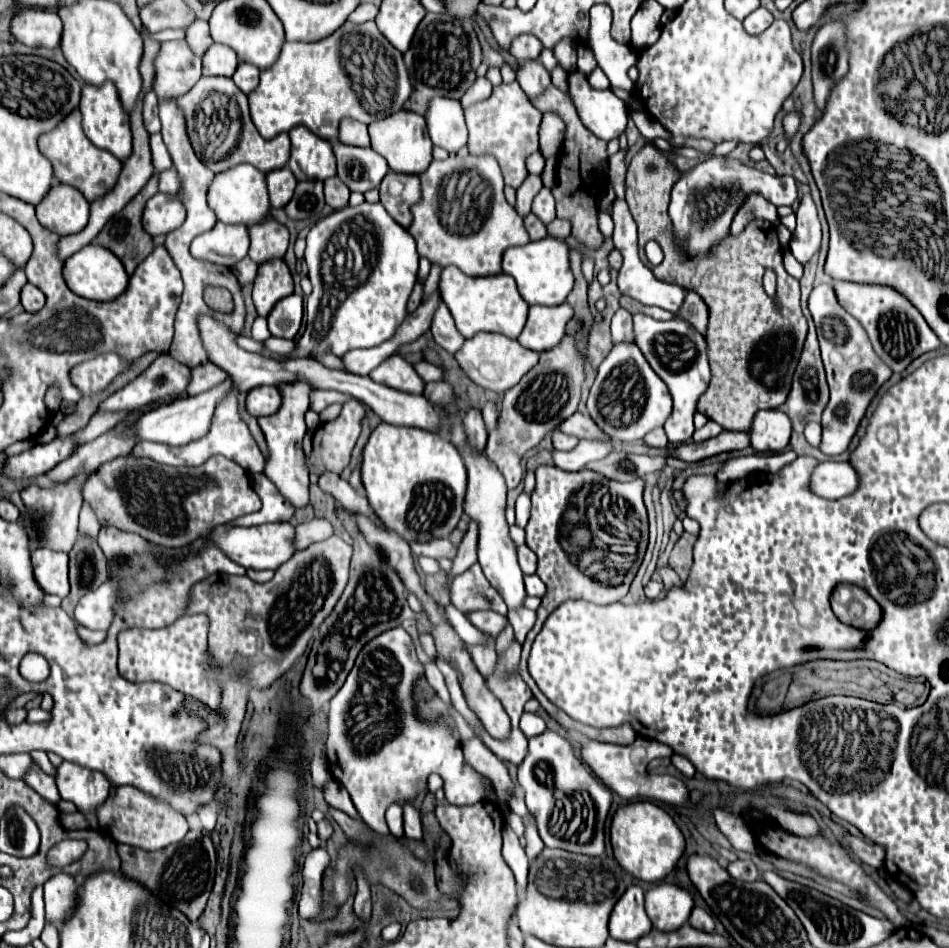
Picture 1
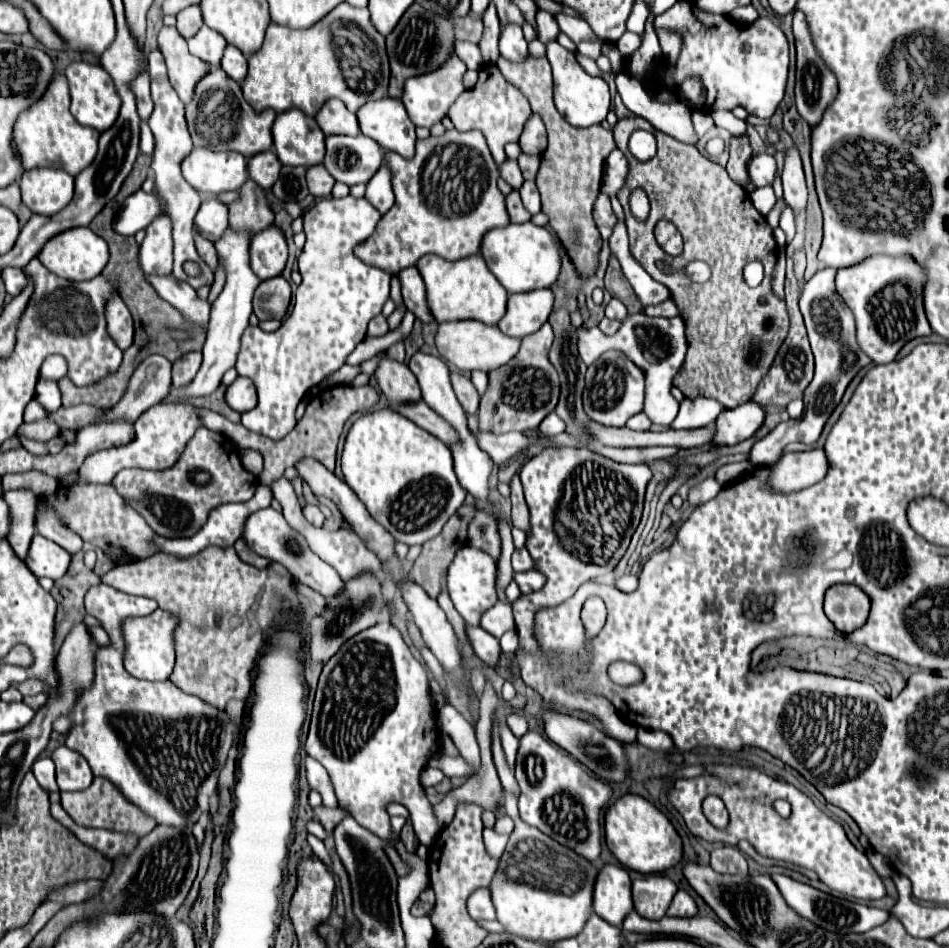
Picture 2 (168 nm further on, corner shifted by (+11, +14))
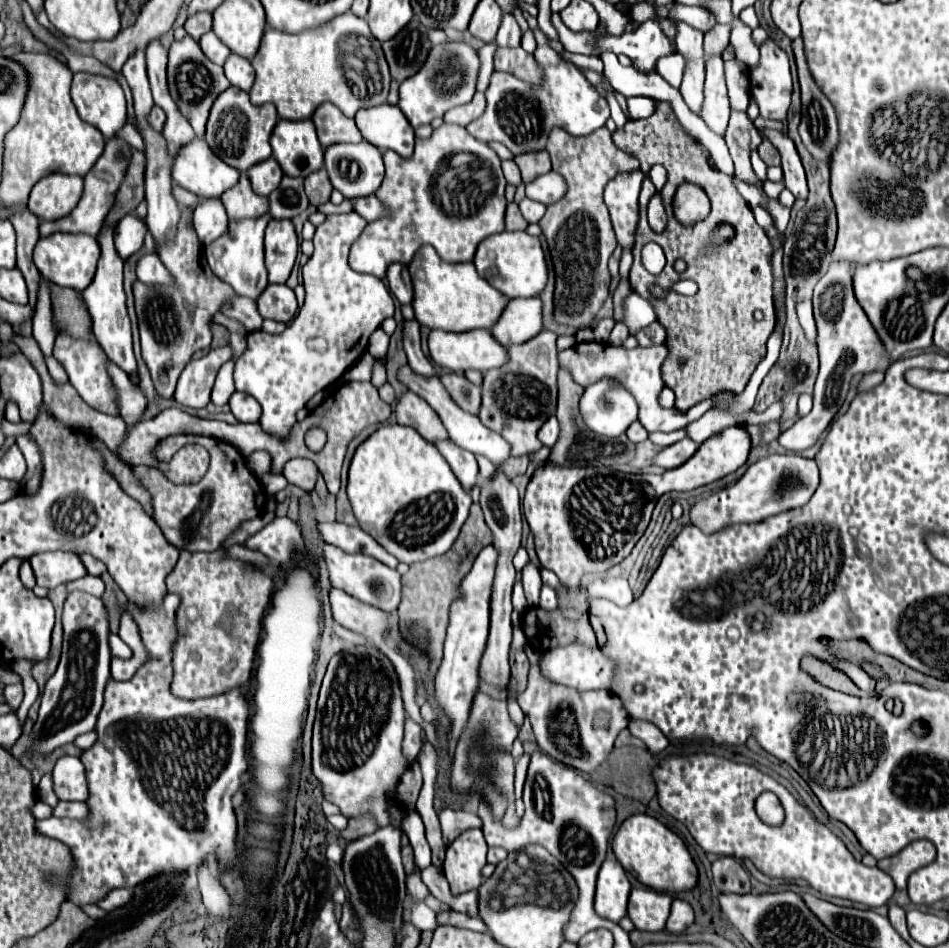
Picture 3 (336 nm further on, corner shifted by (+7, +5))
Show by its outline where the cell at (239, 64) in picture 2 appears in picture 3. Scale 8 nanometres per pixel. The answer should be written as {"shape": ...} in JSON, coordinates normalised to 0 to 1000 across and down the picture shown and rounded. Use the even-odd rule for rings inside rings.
{"shape":[[[243,56],[237,64],[237,81],[243,85],[243,90],[262,96],[269,85],[269,73],[258,60]]]}

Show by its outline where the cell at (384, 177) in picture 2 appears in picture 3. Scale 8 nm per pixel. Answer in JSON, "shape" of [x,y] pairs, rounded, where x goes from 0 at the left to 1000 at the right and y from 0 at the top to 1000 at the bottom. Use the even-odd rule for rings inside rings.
{"shape":[[[395,206],[372,210],[372,223],[378,225],[387,233],[395,233],[406,227],[406,218],[401,216],[401,212]]]}

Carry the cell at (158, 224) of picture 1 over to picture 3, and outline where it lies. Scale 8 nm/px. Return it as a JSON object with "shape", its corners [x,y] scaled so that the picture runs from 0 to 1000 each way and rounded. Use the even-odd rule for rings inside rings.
{"shape":[[[132,227],[121,242],[121,263],[123,269],[132,275],[140,267],[144,267],[151,258],[151,250],[155,246],[155,237],[138,227]]]}

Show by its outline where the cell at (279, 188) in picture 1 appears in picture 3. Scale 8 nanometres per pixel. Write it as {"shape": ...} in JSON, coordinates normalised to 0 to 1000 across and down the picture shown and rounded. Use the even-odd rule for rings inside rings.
{"shape":[[[283,166],[283,168],[267,174],[260,180],[260,185],[262,185],[262,191],[267,195],[267,201],[271,206],[281,208],[286,201],[290,201],[294,197],[296,187],[298,187],[298,180],[296,180],[294,172],[288,166]]]}

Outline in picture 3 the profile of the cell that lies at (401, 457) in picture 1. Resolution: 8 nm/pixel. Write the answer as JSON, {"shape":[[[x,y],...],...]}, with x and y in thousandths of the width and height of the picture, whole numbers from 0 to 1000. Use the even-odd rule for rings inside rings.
{"shape":[[[401,448],[376,472],[368,493],[366,524],[378,556],[385,558],[385,562],[389,562],[414,588],[418,588],[418,592],[429,596],[471,583],[479,573],[496,535],[494,520],[490,520],[463,474],[439,459],[437,453],[425,448]]]}

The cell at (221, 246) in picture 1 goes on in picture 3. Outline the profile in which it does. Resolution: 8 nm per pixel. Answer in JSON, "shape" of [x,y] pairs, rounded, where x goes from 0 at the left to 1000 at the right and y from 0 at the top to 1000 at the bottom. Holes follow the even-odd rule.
{"shape":[[[212,210],[203,225],[203,237],[214,258],[224,256],[229,250],[233,250],[239,242],[241,229],[237,225],[237,218],[233,216],[233,210]]]}

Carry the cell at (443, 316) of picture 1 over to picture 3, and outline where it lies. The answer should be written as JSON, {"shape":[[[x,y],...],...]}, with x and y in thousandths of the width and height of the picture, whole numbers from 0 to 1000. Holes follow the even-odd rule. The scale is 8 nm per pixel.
{"shape":[[[410,280],[408,296],[410,296],[412,309],[420,315],[420,320],[433,320],[435,301],[433,301],[433,292],[427,280]]]}

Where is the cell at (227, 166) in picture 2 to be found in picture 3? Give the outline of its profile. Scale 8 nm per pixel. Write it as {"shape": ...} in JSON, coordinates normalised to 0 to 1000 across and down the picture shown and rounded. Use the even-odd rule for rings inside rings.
{"shape":[[[205,145],[187,161],[182,170],[180,189],[189,197],[208,208],[233,208],[235,201],[252,191],[252,180],[237,174],[218,153],[216,147]]]}

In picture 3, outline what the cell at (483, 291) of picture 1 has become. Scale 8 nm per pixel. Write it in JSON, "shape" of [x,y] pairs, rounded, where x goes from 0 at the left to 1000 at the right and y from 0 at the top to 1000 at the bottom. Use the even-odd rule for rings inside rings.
{"shape":[[[446,258],[431,277],[431,288],[435,296],[435,328],[437,336],[452,345],[477,351],[490,351],[498,347],[515,347],[534,322],[534,313],[519,305],[501,286],[498,277],[469,277],[460,265]]]}

